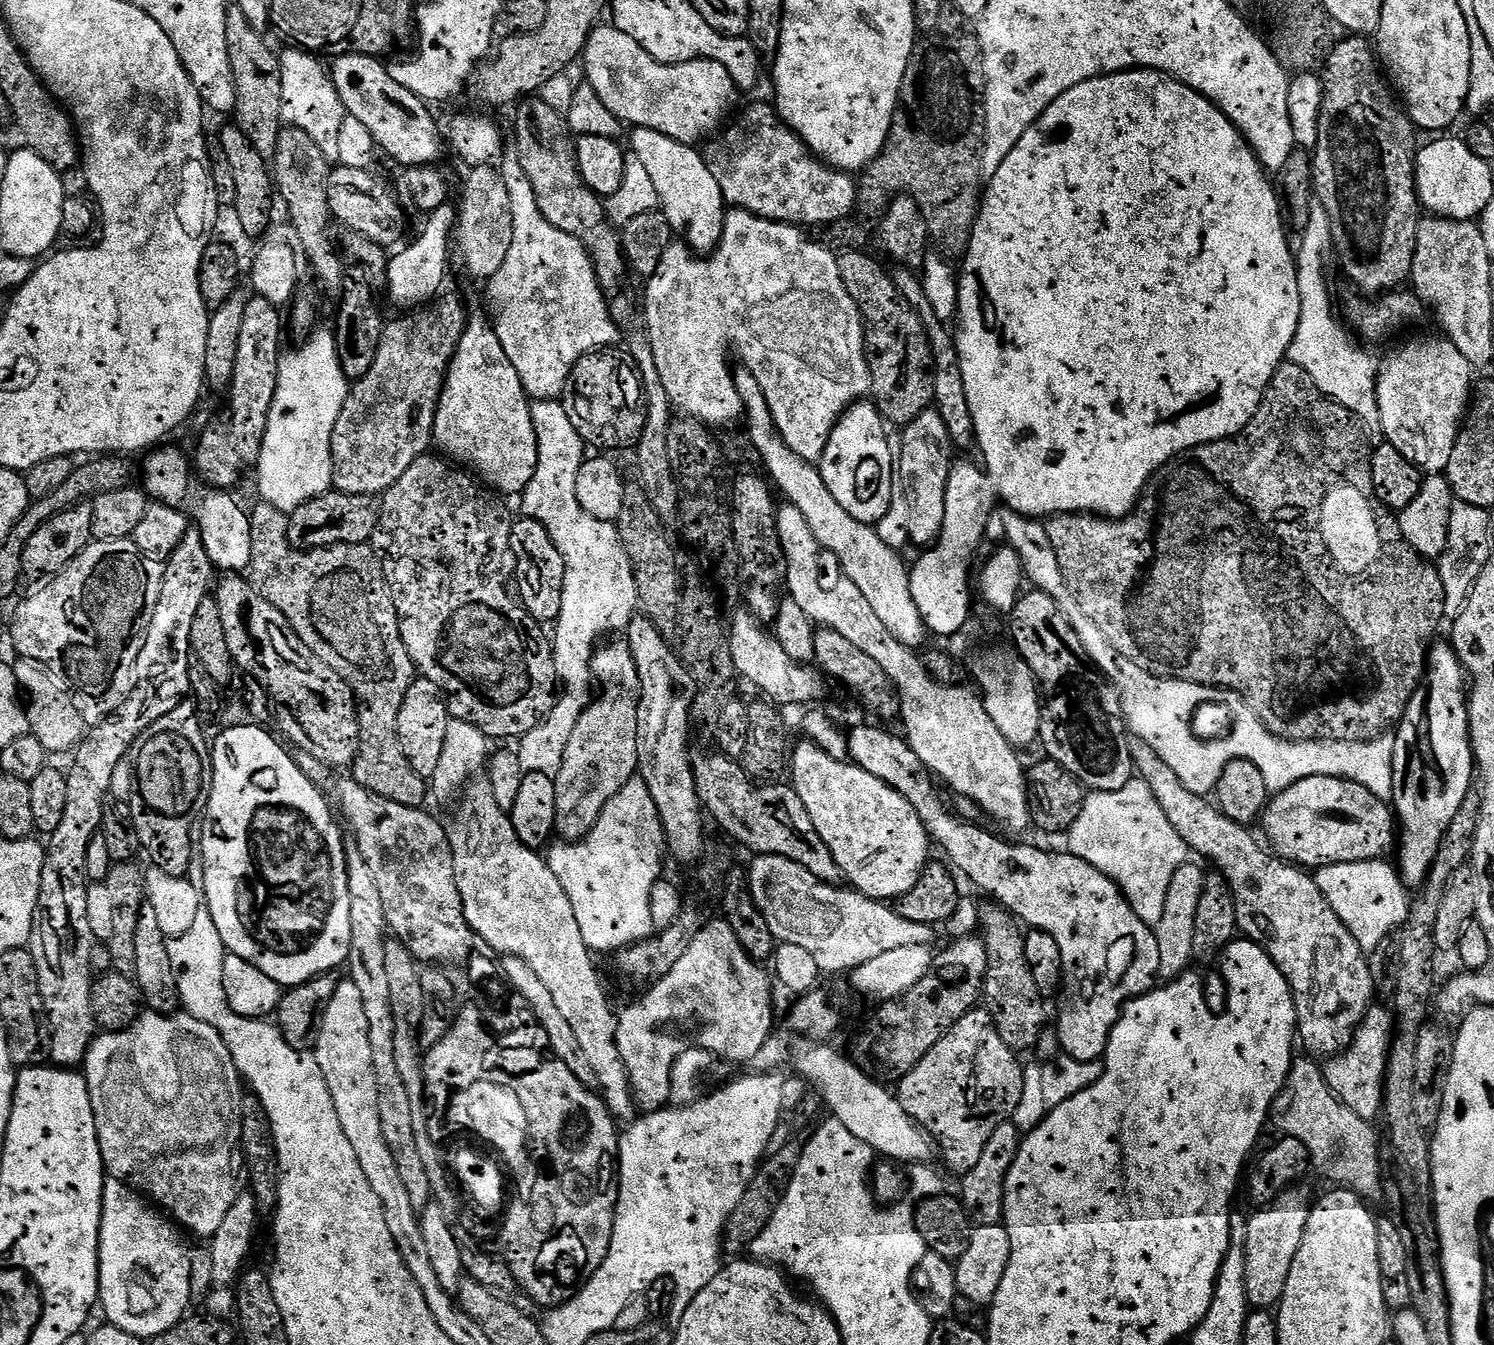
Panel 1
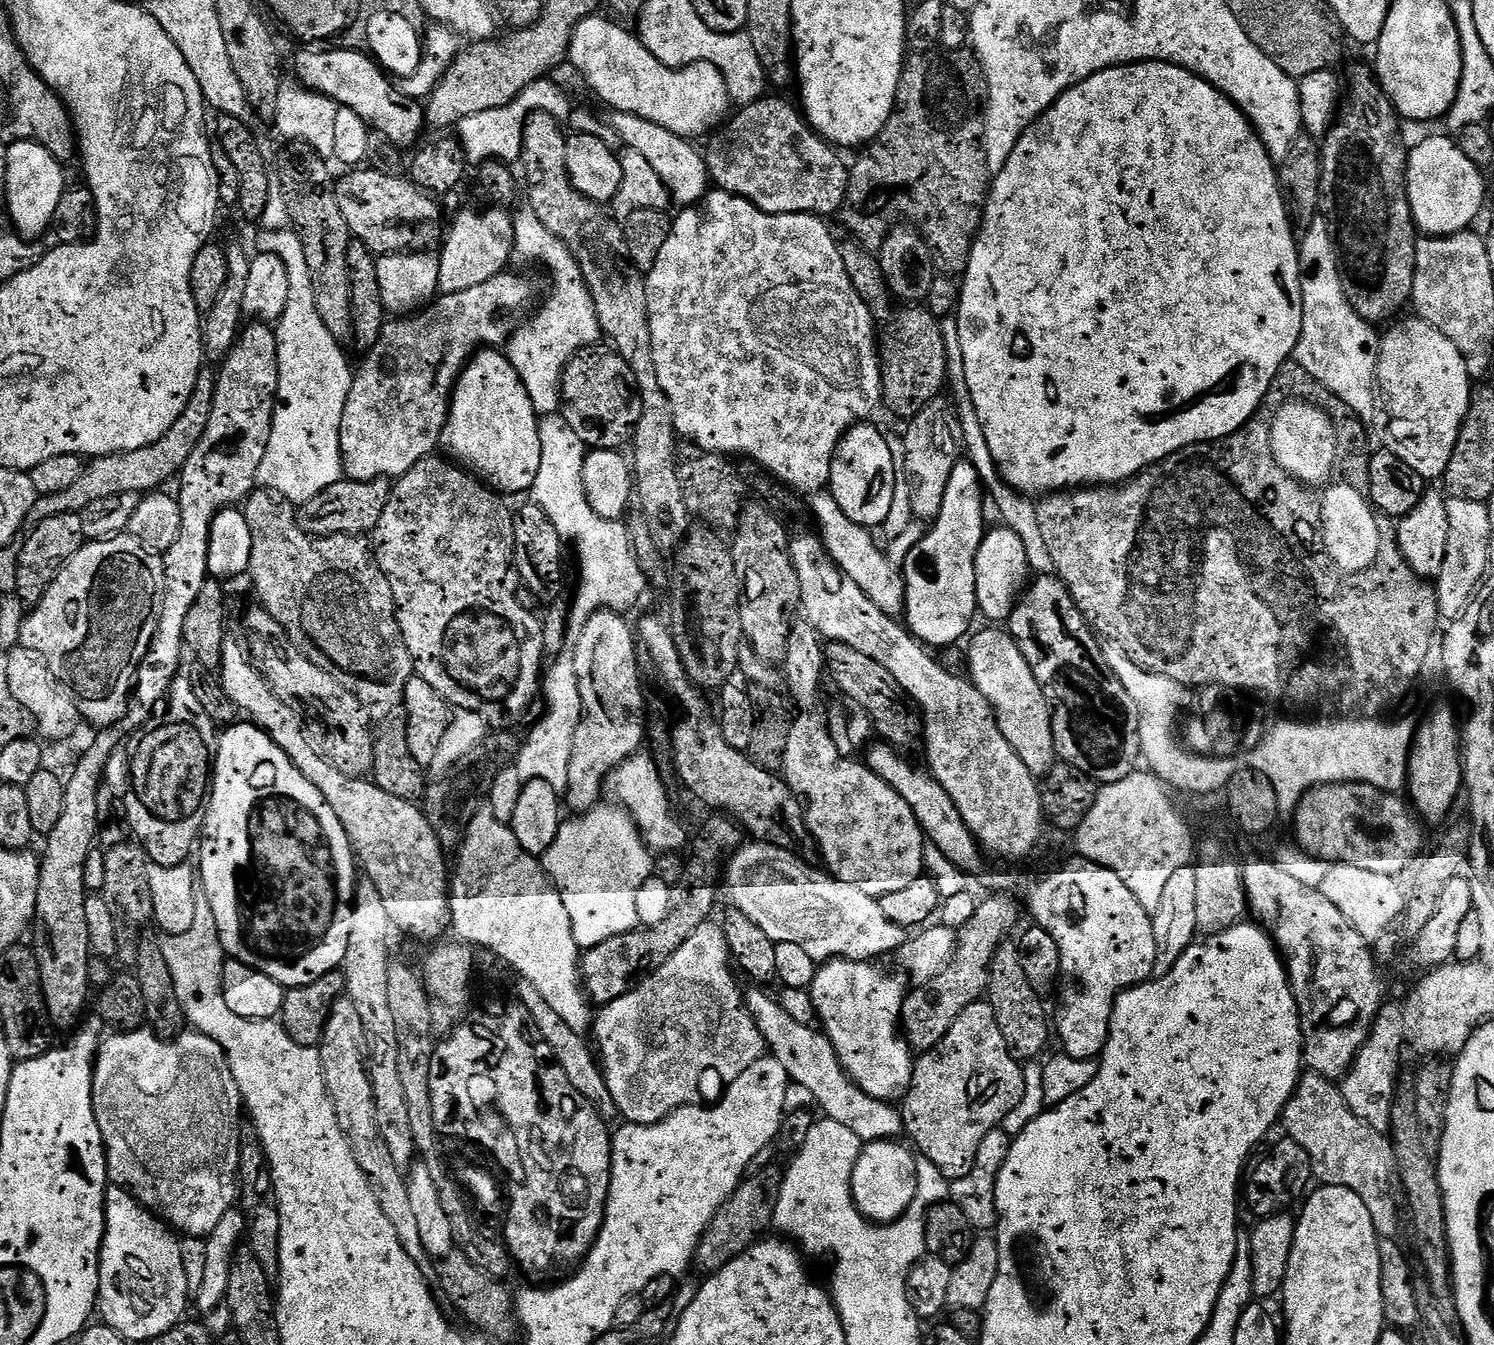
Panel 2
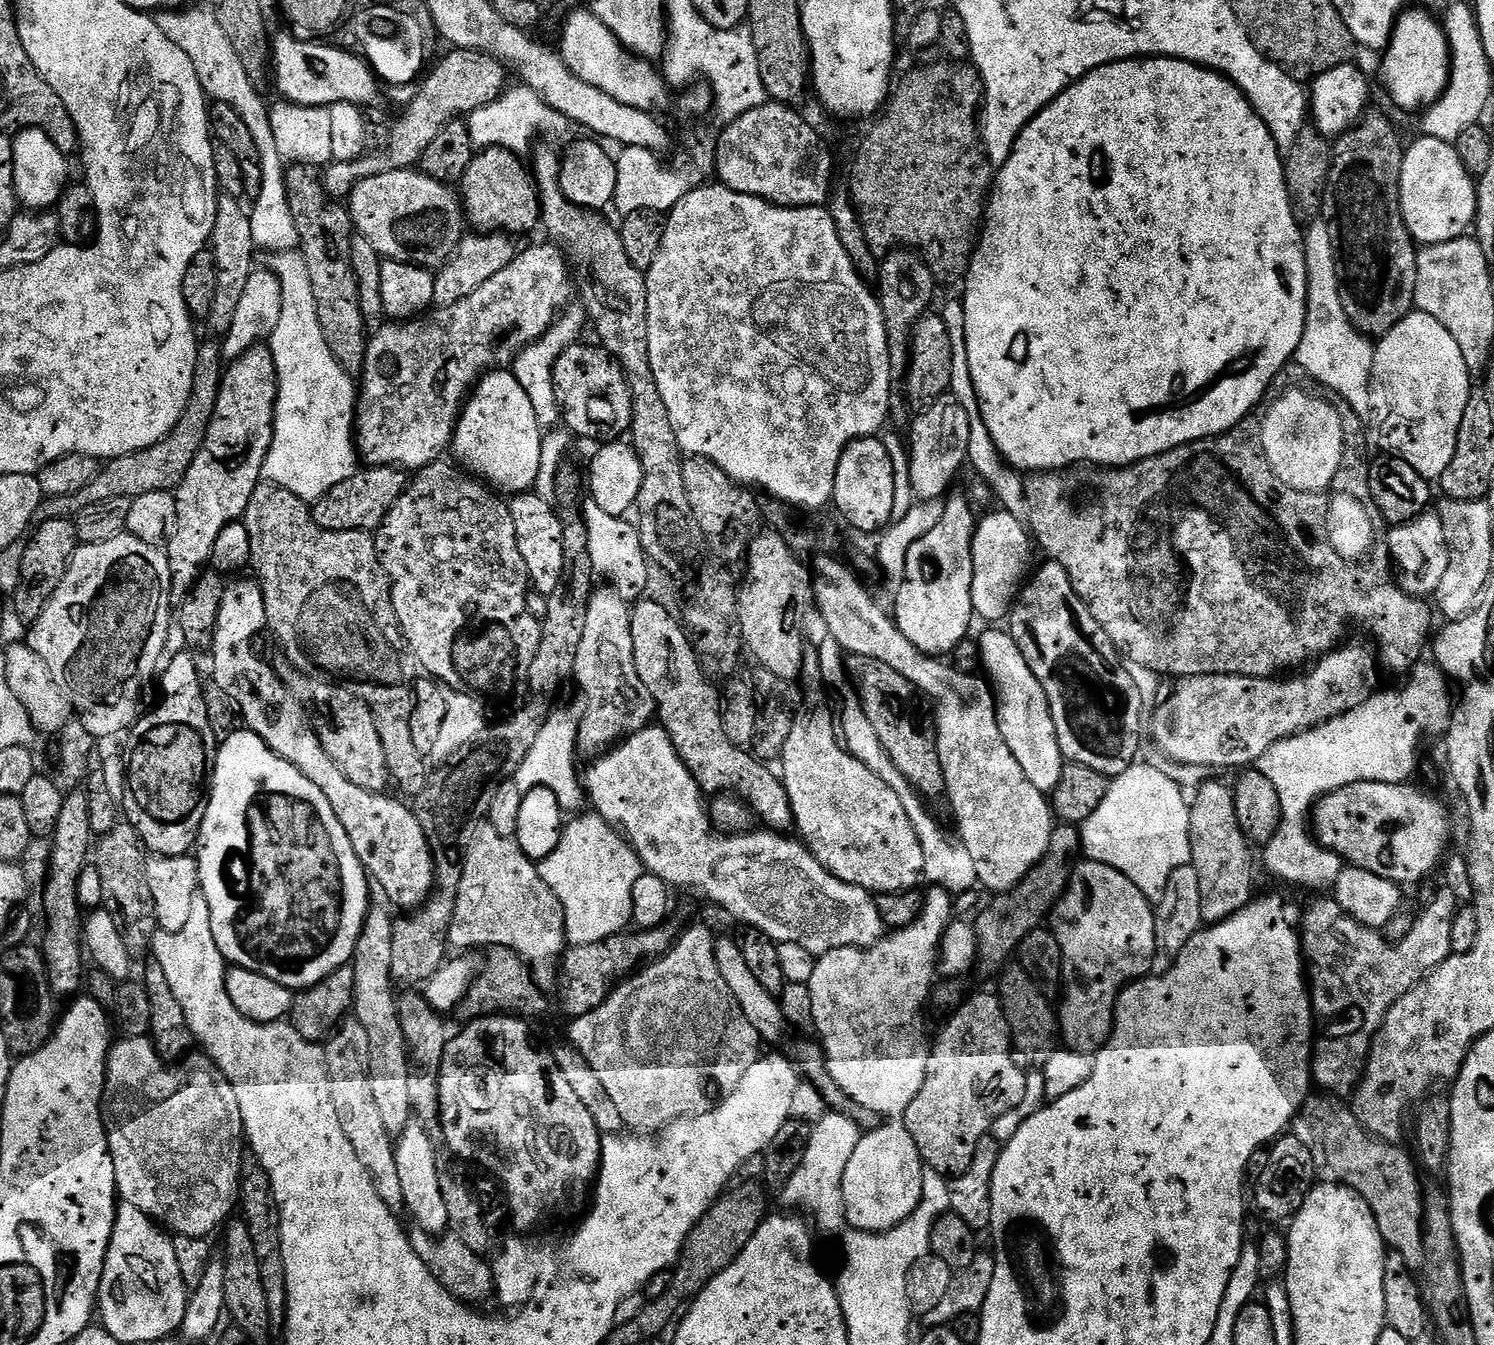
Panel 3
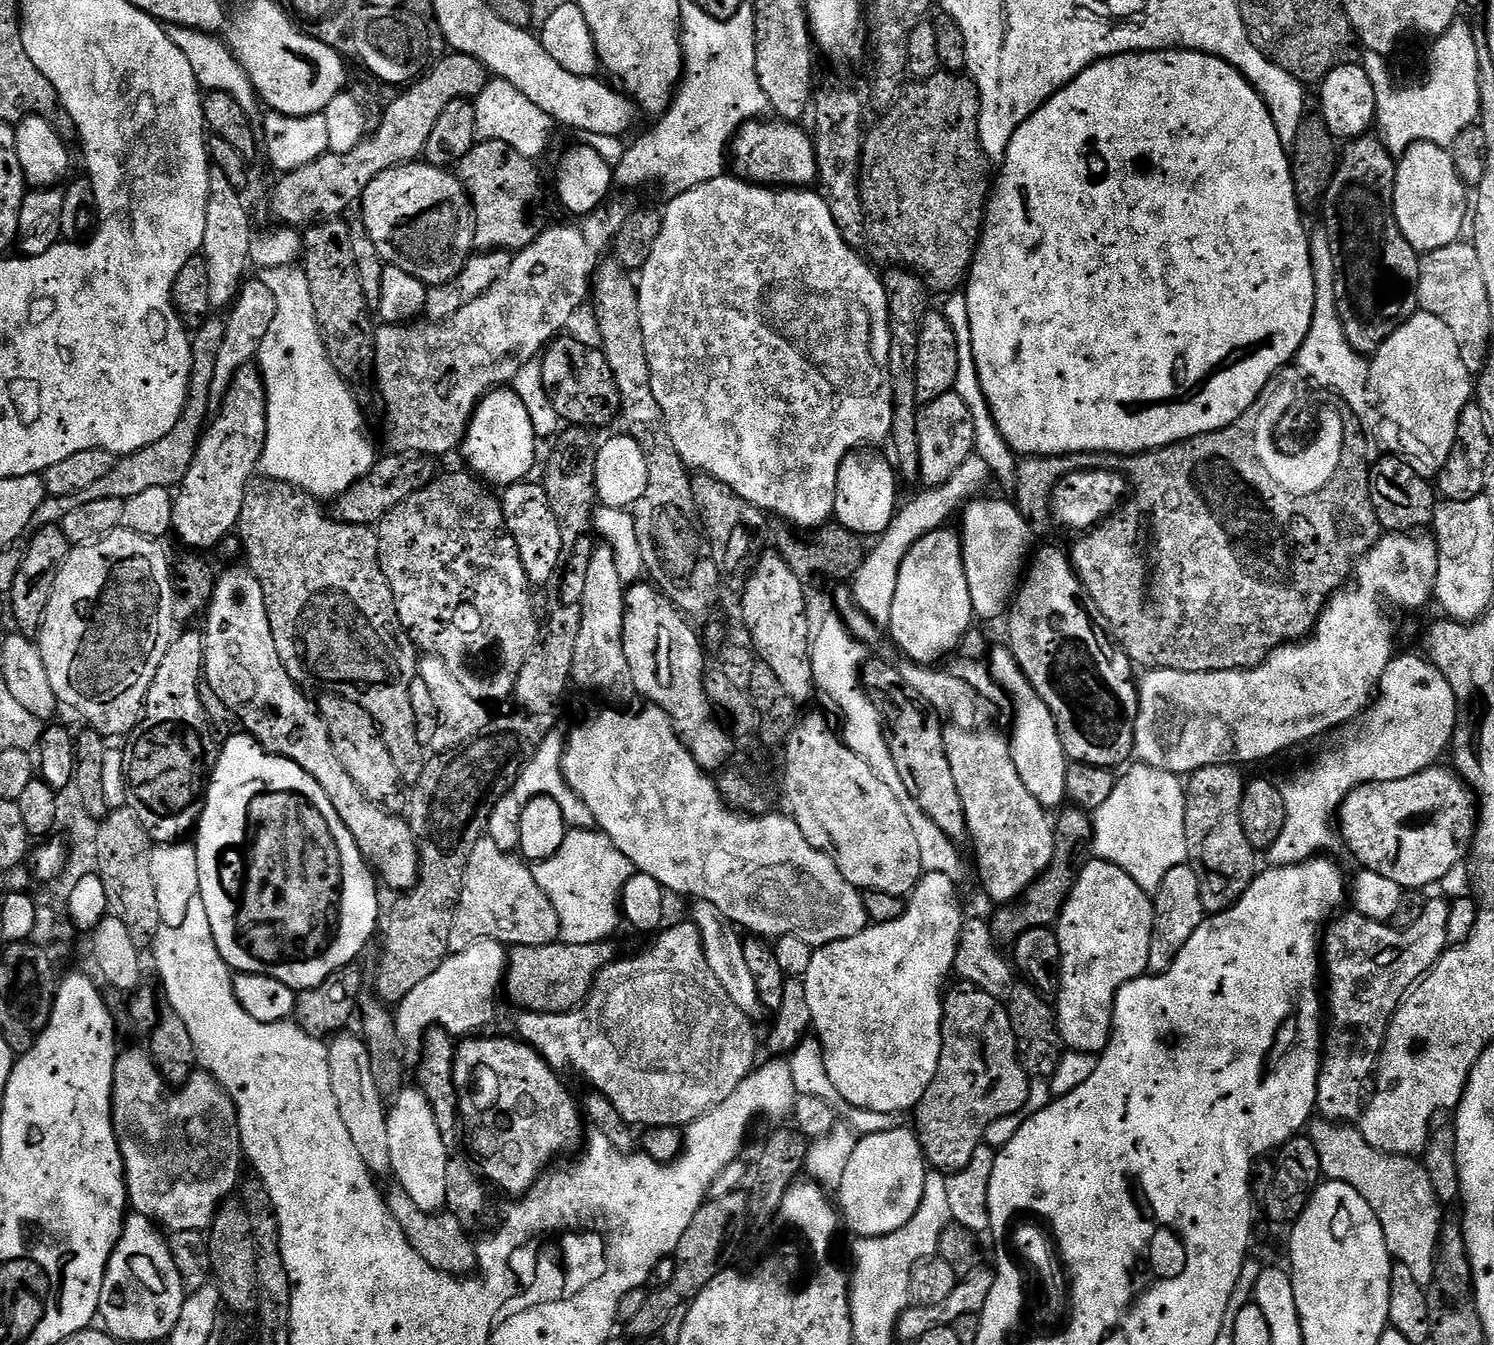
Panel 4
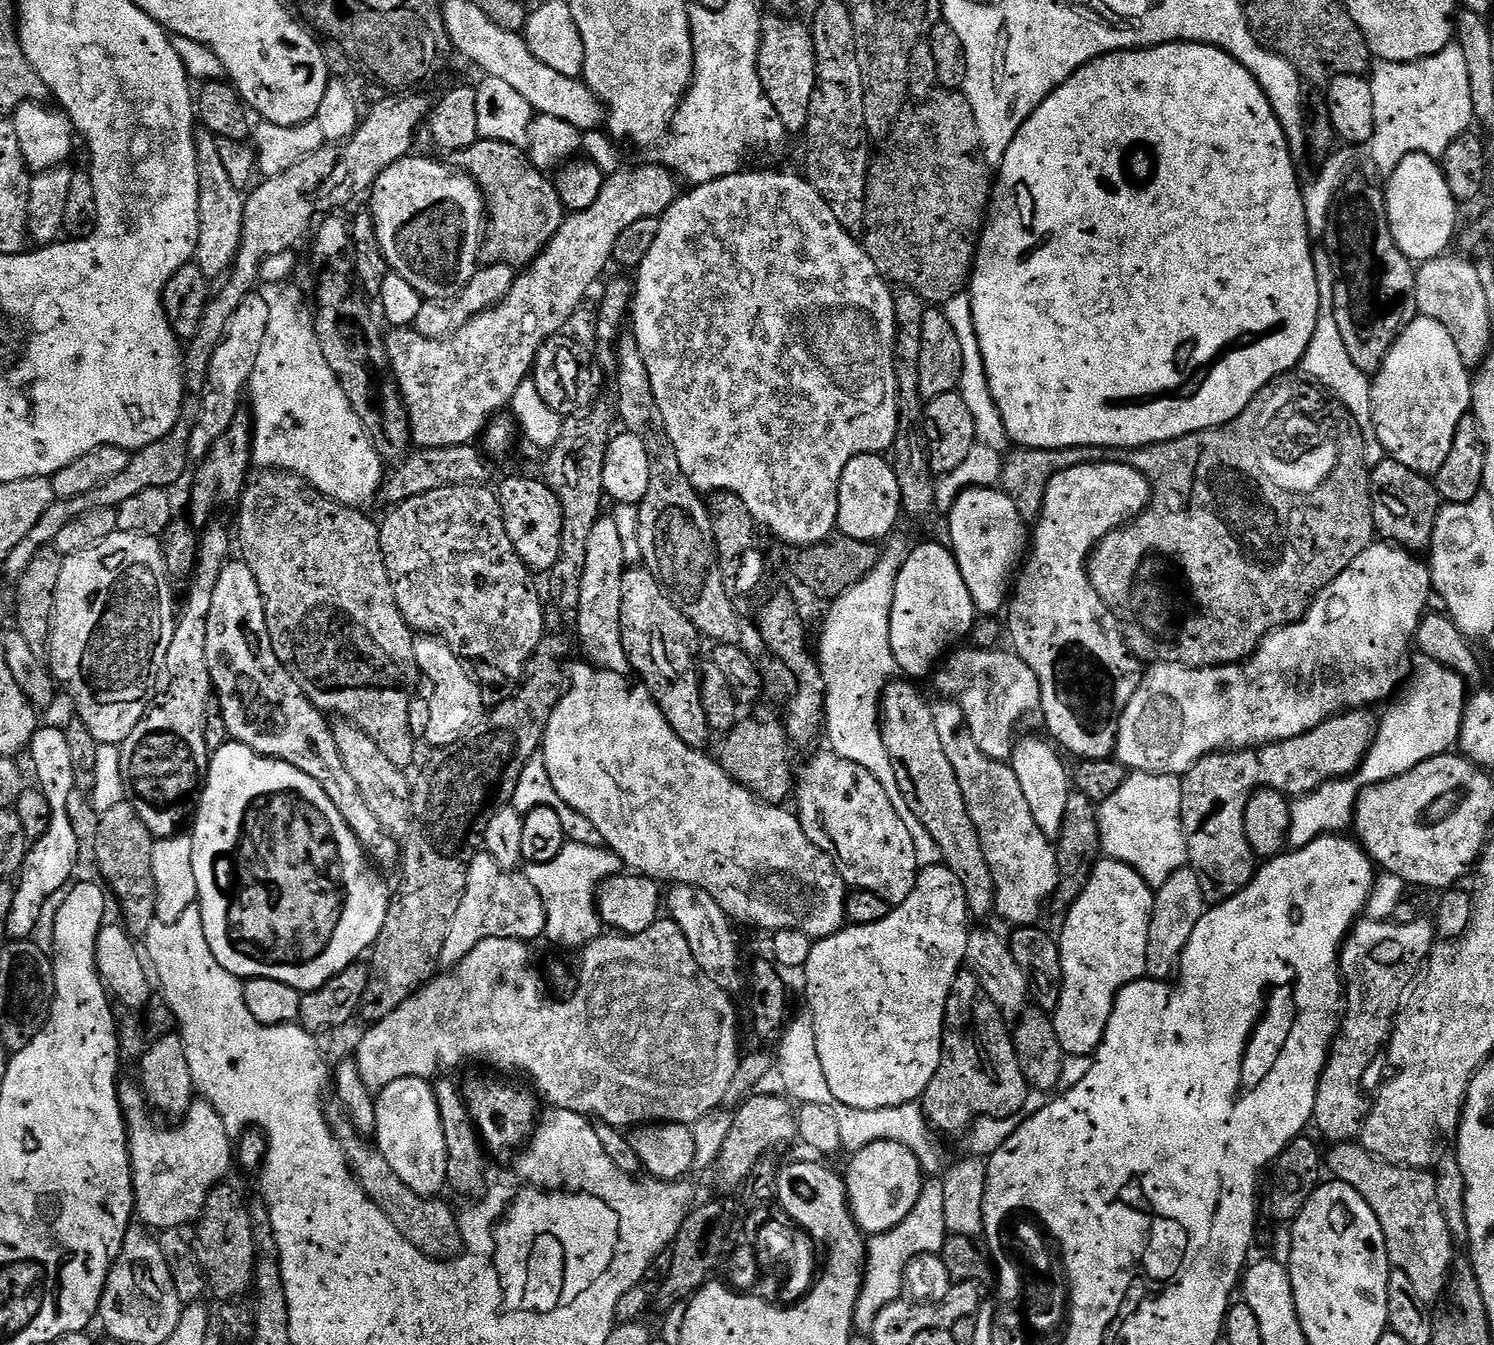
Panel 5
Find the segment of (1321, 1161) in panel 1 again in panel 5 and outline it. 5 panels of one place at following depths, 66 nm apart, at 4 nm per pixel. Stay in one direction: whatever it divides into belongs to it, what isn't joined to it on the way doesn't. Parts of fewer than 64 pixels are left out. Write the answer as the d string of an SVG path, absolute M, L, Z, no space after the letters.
M1356 1142L1333 1145L1326 1154L1326 1166L1328 1166L1335 1179L1344 1184L1353 1186L1358 1190L1362 1198L1375 1212L1375 1217L1382 1226L1383 1236L1386 1238L1387 1256L1389 1264L1399 1272L1405 1273L1410 1278L1418 1298L1429 1306L1435 1305L1435 1300L1445 1295L1448 1290L1448 1281L1453 1269L1453 1261L1456 1256L1456 1246L1452 1235L1447 1229L1446 1218L1439 1209L1437 1182L1435 1175L1427 1169L1405 1168L1404 1165L1389 1164L1387 1161L1374 1157Z

